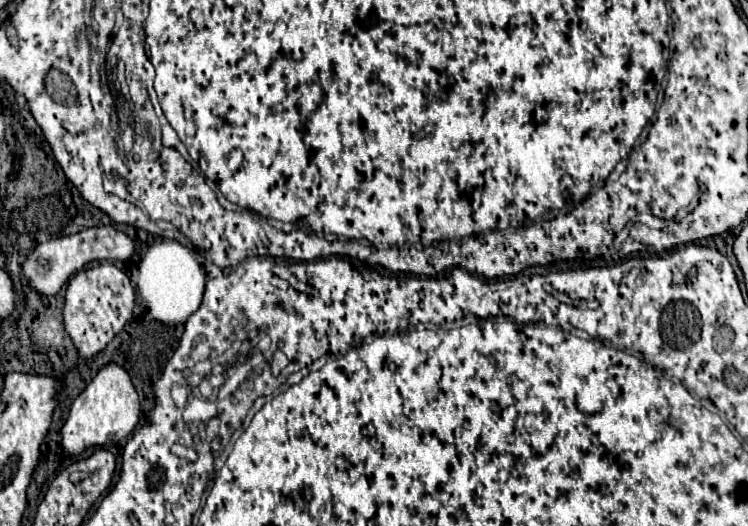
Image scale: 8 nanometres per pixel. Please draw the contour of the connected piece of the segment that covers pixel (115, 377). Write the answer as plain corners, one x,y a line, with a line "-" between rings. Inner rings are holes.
110,363
104,369
100,369
98,375
92,379
92,383
88,383
88,387
72,401
68,419
60,429
62,453
78,455
86,447
116,445
134,431
138,415
140,415
140,401
130,381
130,375
120,365

